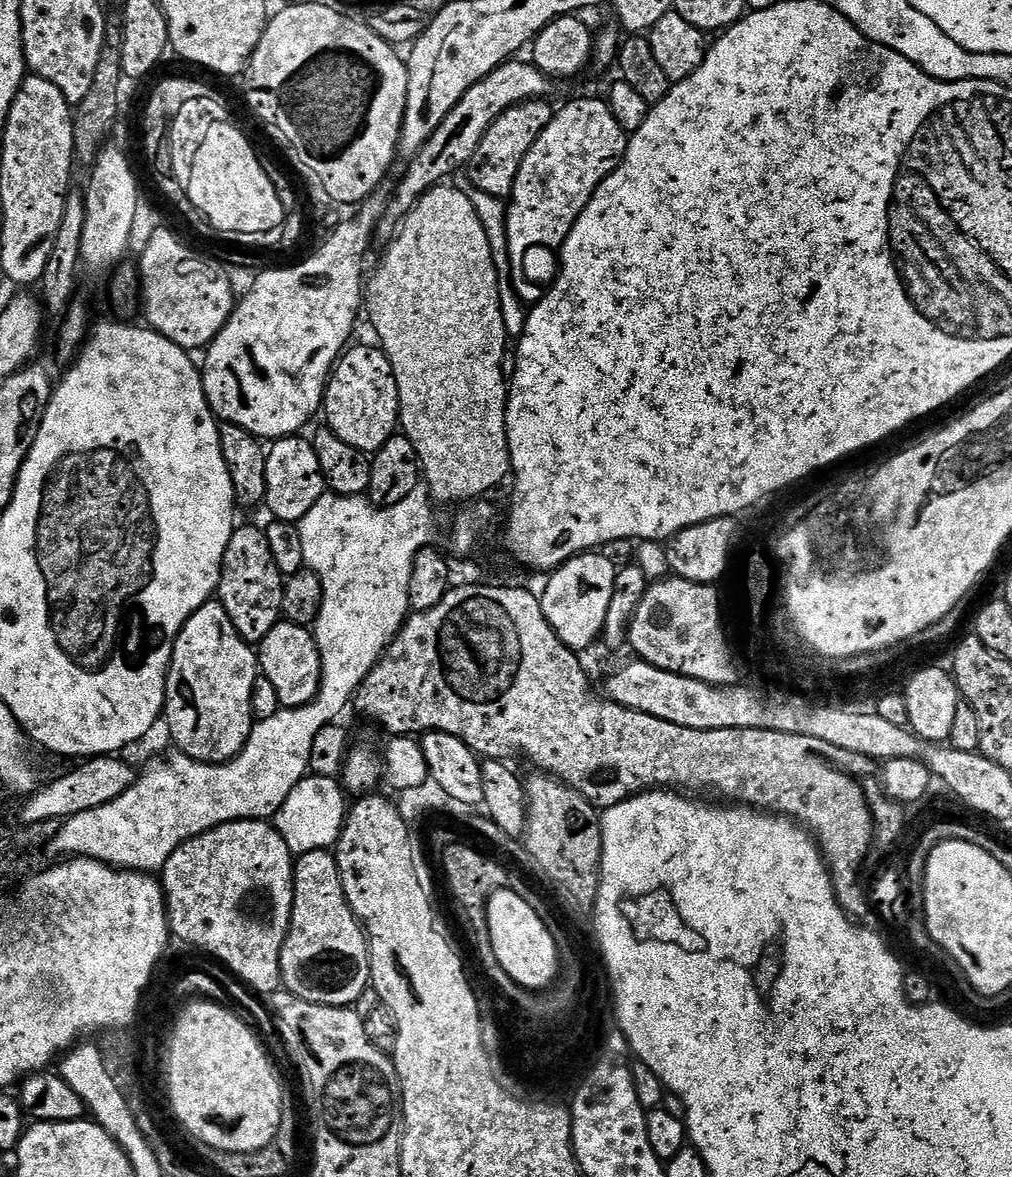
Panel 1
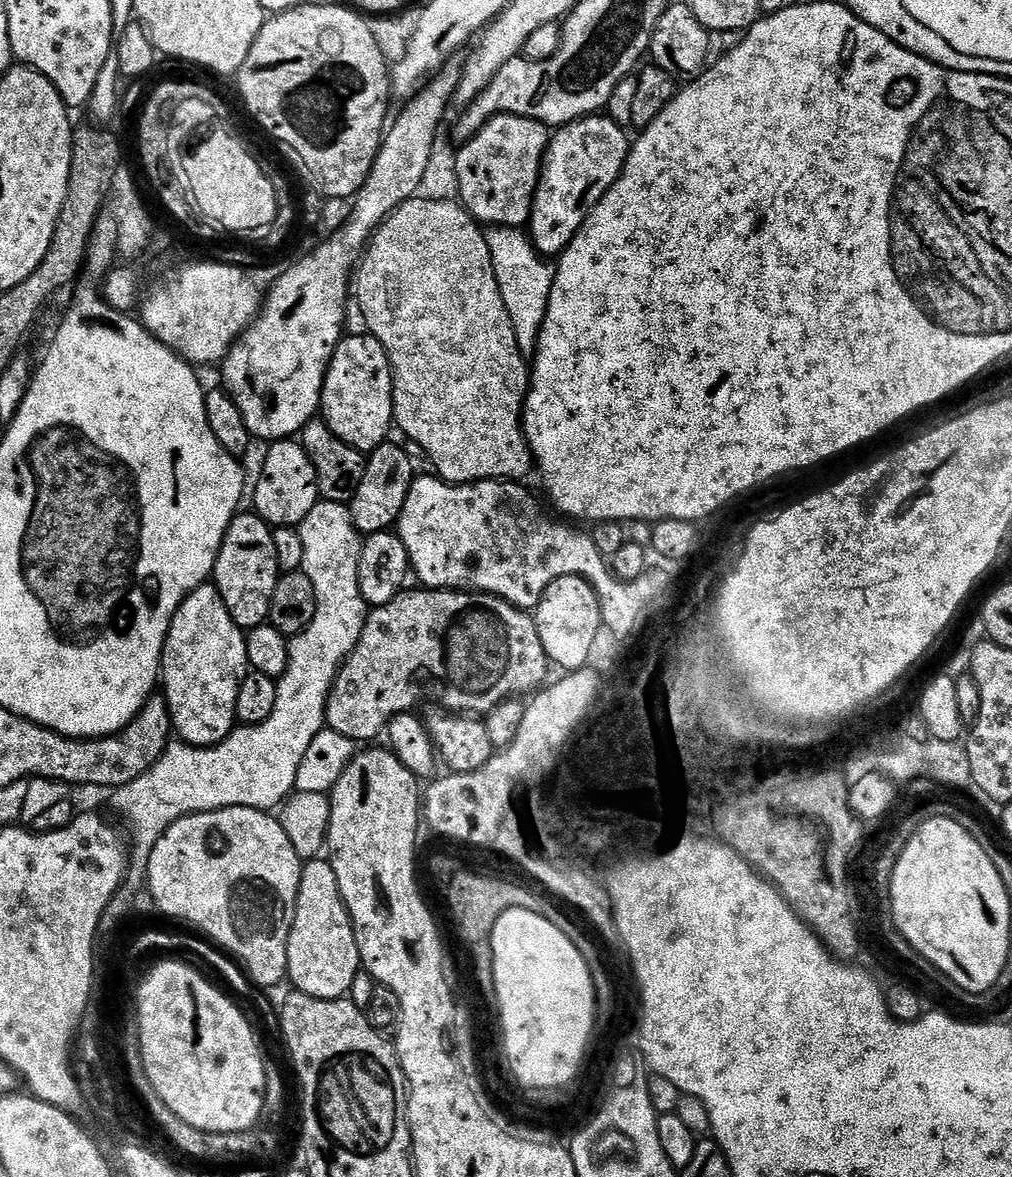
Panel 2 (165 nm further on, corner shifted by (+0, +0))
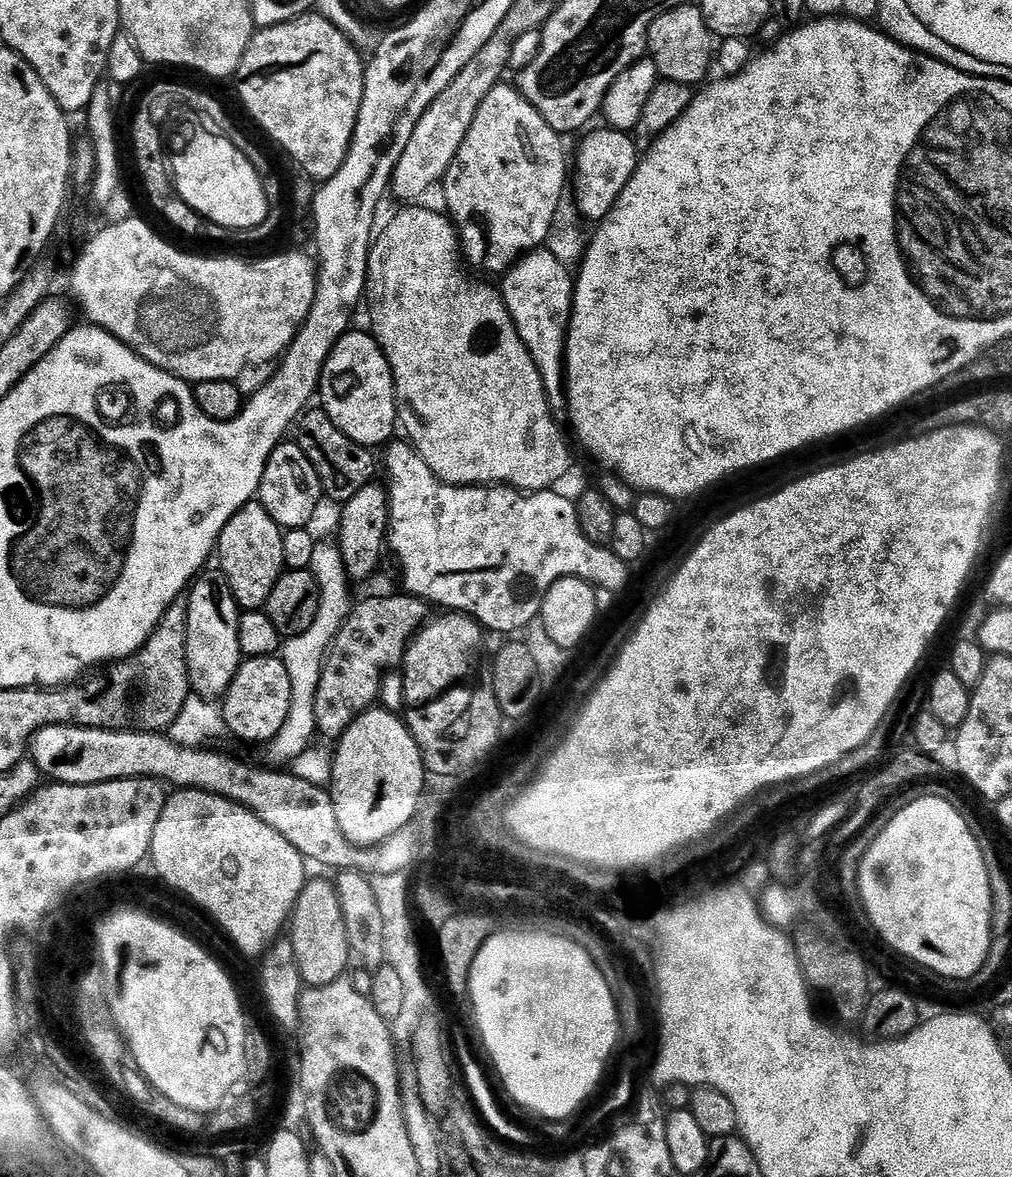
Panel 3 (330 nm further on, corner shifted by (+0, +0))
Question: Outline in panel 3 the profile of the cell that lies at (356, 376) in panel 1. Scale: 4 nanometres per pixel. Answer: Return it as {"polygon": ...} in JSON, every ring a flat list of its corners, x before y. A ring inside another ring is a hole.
{"polygon":[[349,330,344,337,336,343,332,351,332,357,324,363,324,373,320,375,318,385,318,400,321,400,323,411,335,422,338,430,346,434,354,442,364,445,365,448,373,450,378,446,387,445,393,439,392,436,398,432,398,413,396,411,396,383,392,377,392,367,380,349,376,337,367,331,355,332]]}

